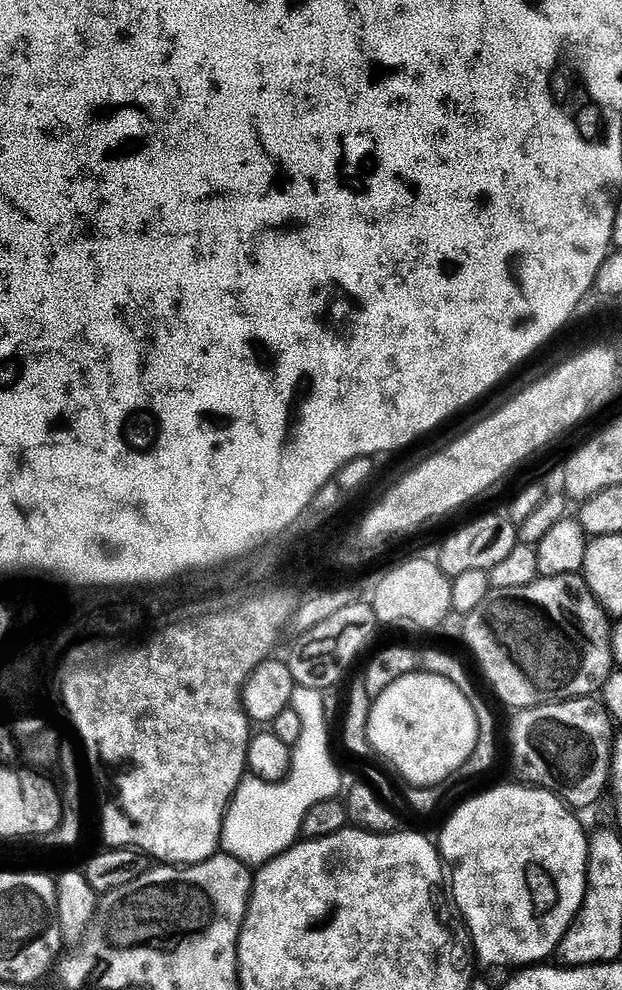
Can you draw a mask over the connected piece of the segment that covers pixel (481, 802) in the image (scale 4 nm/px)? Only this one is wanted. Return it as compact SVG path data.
M523 783L504 784L501 788L492 788L473 800L468 800L448 821L440 832L438 839L438 851L443 863L450 869L450 887L452 899L456 902L456 911L462 917L462 923L470 937L475 955L480 955L484 964L493 964L496 968L512 968L517 966L536 966L548 955L555 953L560 947L562 938L568 933L568 928L574 922L578 910L584 901L584 891L588 885L588 842L589 833L584 833L580 820L575 811L569 808L563 800L554 792L548 792L545 788L533 788Z

